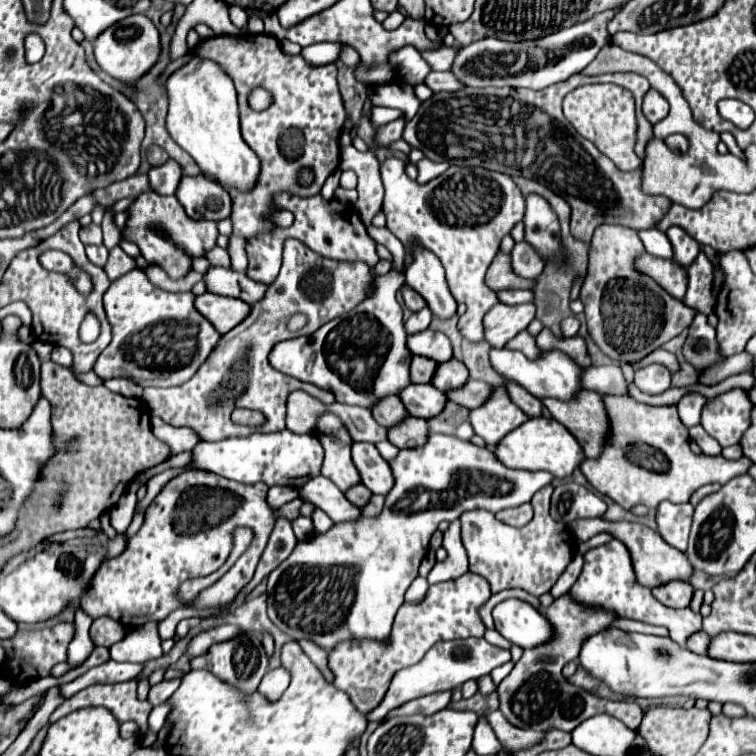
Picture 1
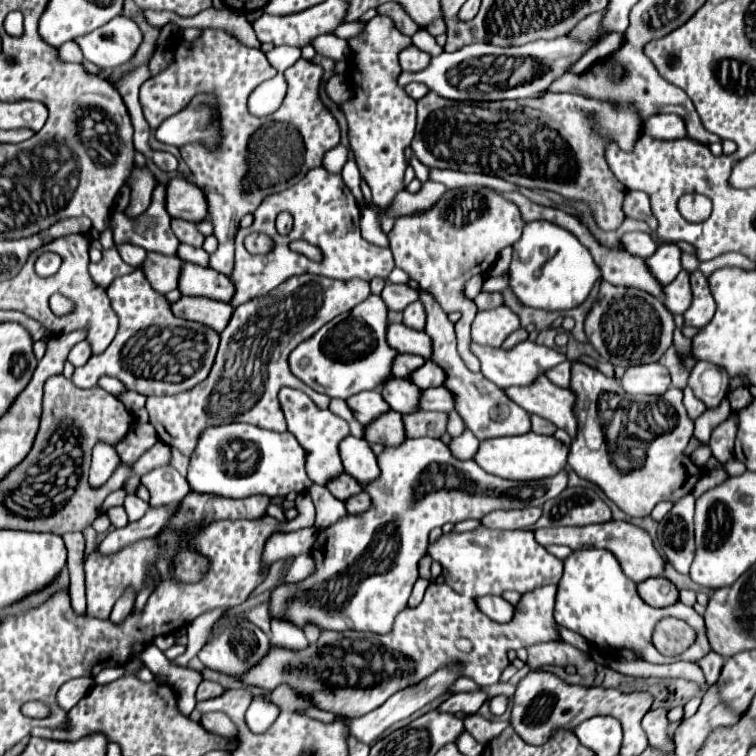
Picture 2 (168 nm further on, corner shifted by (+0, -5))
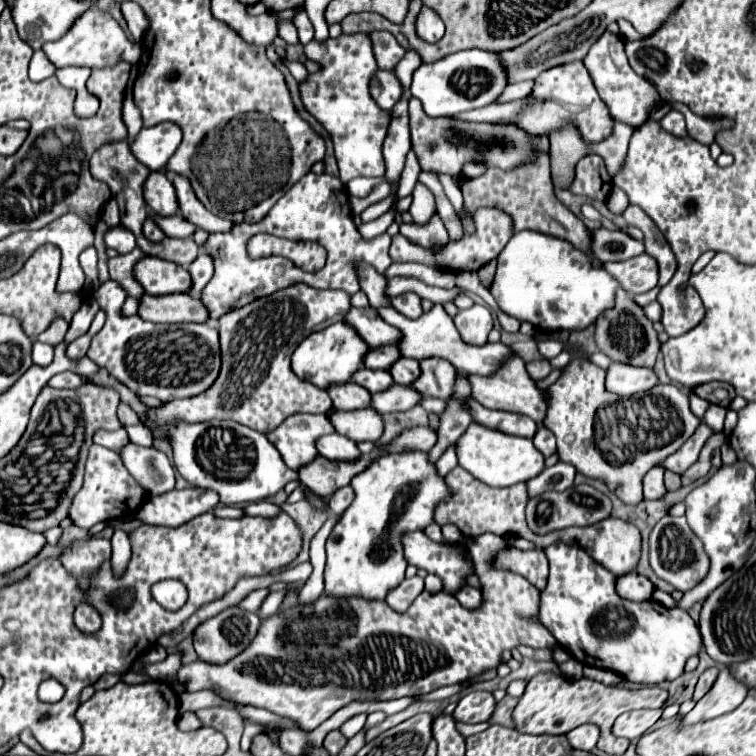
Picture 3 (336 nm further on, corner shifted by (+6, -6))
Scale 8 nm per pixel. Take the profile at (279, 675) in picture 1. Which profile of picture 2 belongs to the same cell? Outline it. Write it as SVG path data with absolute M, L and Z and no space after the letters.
M264 693L262 695L254 695L252 705L246 711L246 723L250 725L250 729L254 733L262 733L268 727L272 727L272 723L278 717L278 713L280 713L278 705L274 705L268 699L268 695L264 695Z

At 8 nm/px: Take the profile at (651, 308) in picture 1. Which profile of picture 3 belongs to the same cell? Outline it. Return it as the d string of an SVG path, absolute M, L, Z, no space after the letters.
M626 290L616 292L616 306L608 310L608 314L602 314L596 322L596 344L598 350L610 356L614 362L624 362L632 366L646 366L652 368L656 362L656 356L660 352L660 342L656 338L656 330L652 328L652 322L644 316L642 308L638 308L630 294Z

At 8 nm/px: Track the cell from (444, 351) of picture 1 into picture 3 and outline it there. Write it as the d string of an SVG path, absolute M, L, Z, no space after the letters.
M350 308L344 316L344 322L364 340L368 346L384 346L384 344L396 344L396 338L400 332L394 326L388 326L378 314L376 308Z

